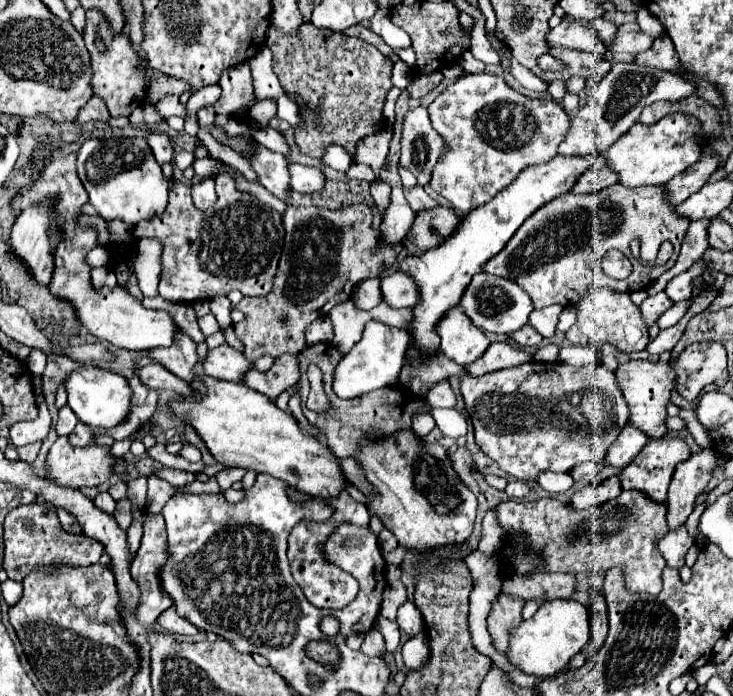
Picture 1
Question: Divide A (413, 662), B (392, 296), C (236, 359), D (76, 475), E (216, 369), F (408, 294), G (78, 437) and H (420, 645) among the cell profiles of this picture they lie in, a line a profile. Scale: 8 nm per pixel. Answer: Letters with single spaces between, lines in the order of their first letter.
A H
B F
C E
D
G

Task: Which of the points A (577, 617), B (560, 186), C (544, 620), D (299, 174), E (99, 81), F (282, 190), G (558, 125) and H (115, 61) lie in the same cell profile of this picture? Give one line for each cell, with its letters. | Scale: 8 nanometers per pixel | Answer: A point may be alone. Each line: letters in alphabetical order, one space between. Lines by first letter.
A C
B
D
E H
F
G

